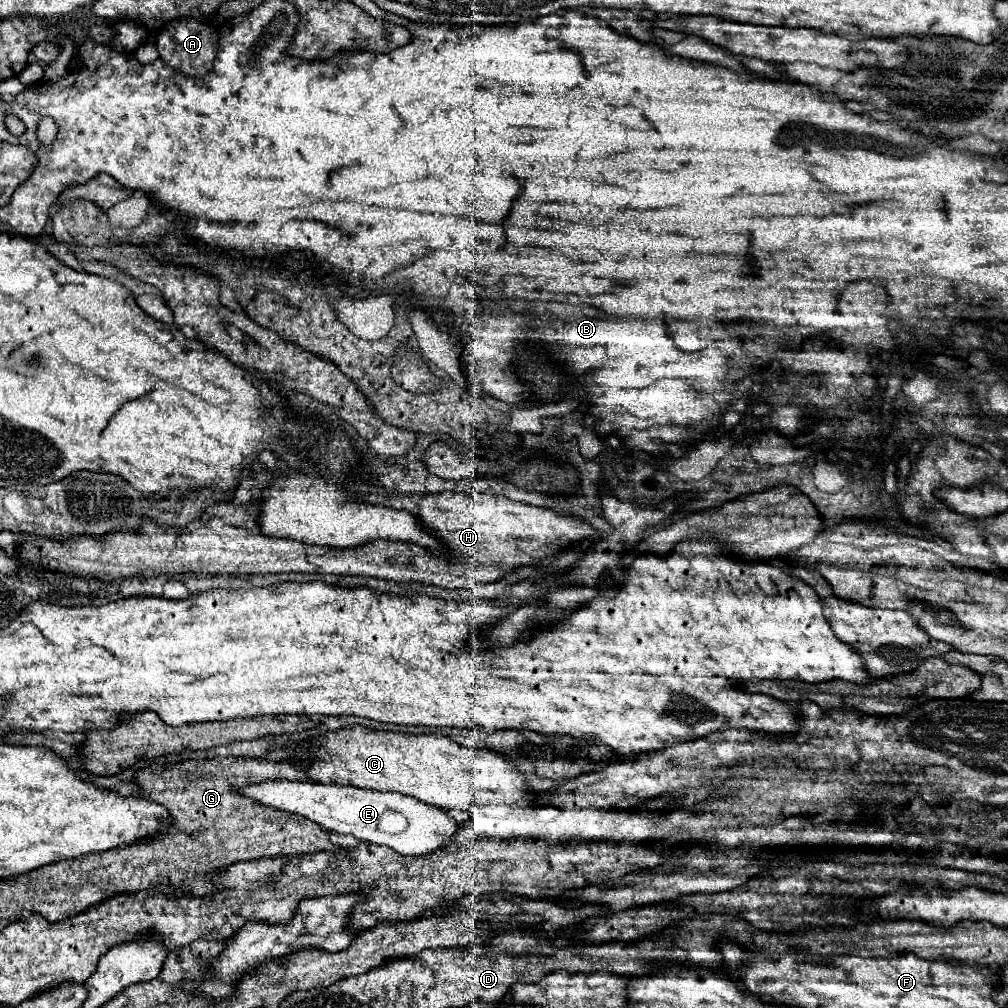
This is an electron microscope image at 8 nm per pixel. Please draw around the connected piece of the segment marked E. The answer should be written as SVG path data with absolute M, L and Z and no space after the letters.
M265 780L261 784L239 786L237 792L265 806L299 814L315 824L321 824L329 832L351 834L361 842L373 842L393 848L399 854L425 856L441 848L457 830L457 822L447 816L445 810L419 802L399 792L379 792L357 786L319 784L319 782L289 782L289 780Z

